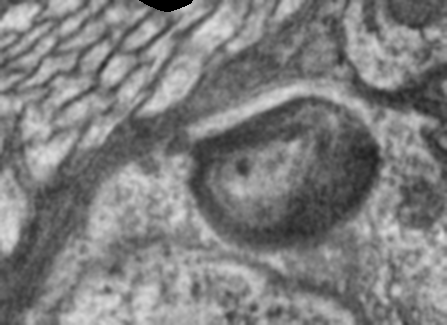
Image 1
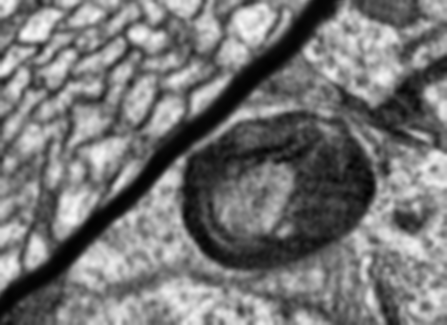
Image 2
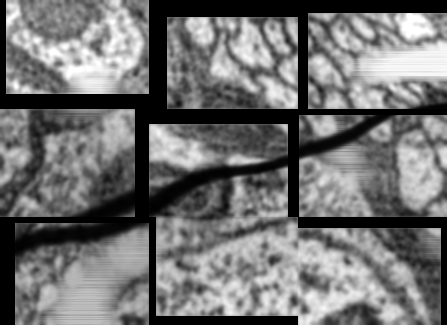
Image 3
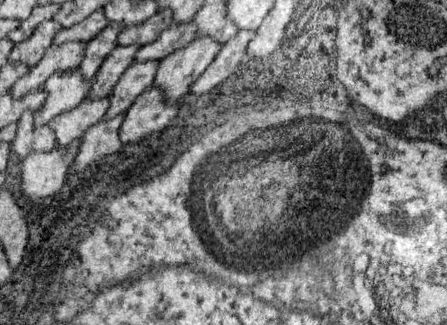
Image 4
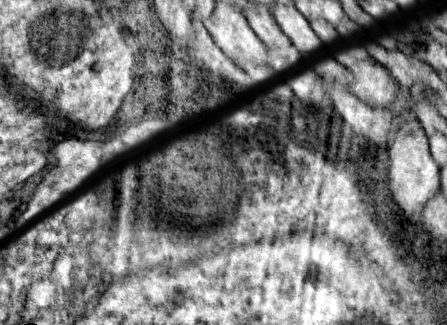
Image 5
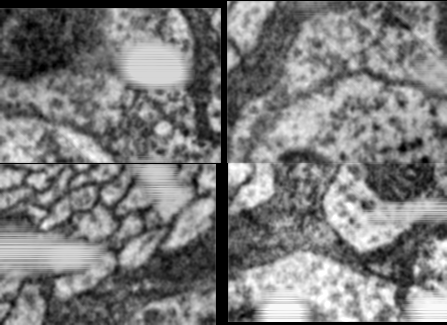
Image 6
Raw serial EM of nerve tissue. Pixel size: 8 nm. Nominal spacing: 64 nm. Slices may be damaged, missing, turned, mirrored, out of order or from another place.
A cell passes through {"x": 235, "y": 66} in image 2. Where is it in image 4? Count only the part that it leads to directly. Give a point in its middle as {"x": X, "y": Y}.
{"x": 212, "y": 21}

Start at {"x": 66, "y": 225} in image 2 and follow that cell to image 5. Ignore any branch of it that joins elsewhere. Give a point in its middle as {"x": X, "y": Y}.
{"x": 375, "y": 125}

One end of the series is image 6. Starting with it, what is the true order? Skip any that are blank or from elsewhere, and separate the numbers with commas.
6, 3, 5, 1, 4, 2

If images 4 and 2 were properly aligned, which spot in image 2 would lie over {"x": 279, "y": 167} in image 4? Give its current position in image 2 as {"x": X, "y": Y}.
{"x": 273, "y": 169}

